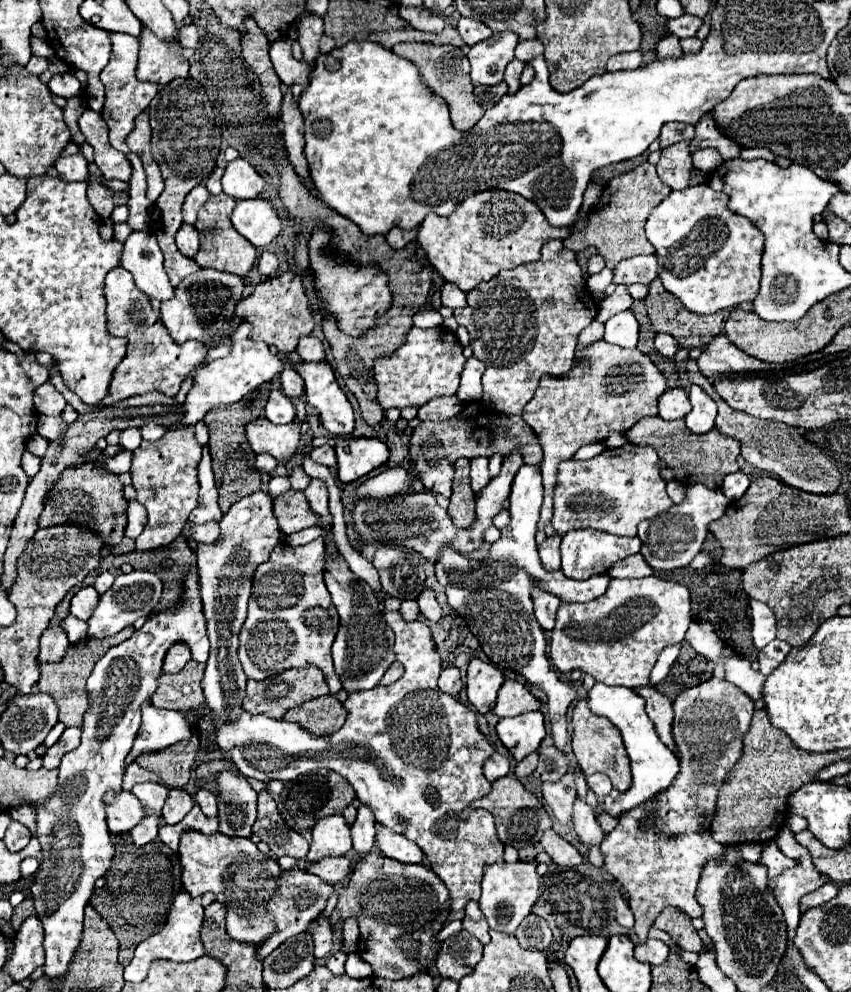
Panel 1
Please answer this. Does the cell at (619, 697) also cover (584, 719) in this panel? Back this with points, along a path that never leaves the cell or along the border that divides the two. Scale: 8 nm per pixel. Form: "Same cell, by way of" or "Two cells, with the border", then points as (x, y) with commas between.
Two cells, with the border (587, 699), (587, 707), (594, 714), (611, 720), (621, 732), (631, 764), (631, 784)

